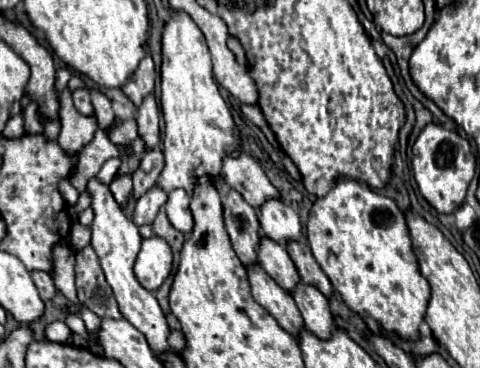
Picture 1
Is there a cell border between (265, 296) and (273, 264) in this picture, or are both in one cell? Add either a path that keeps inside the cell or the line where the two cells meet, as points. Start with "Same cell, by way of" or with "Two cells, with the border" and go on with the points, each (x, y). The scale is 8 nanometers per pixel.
Two cells, with the border (258, 263), (264, 269), (264, 272), (267, 272), (268, 276), (276, 284), (280, 285), (280, 288), (293, 295)

